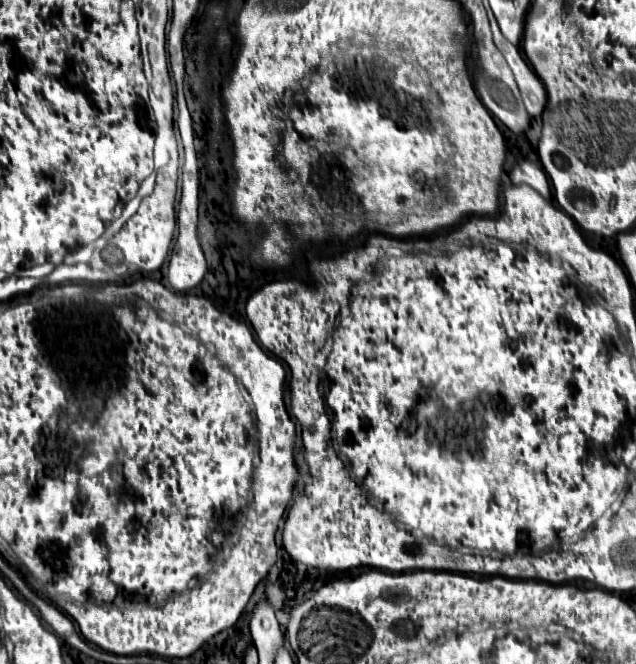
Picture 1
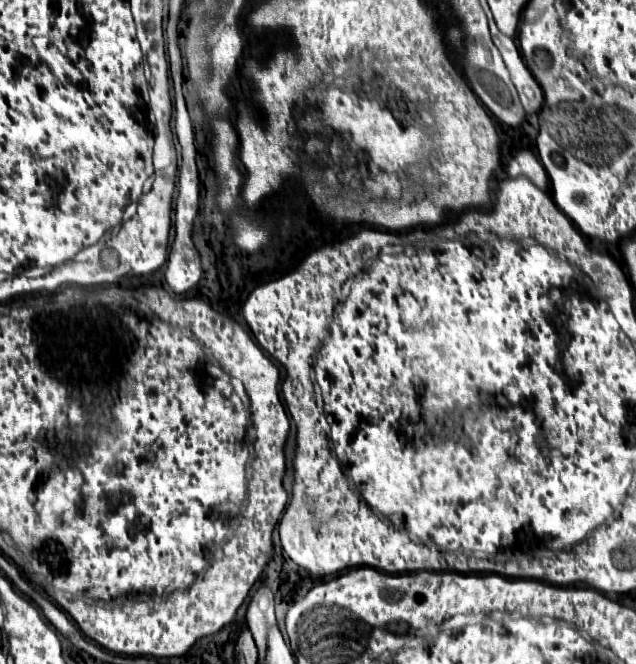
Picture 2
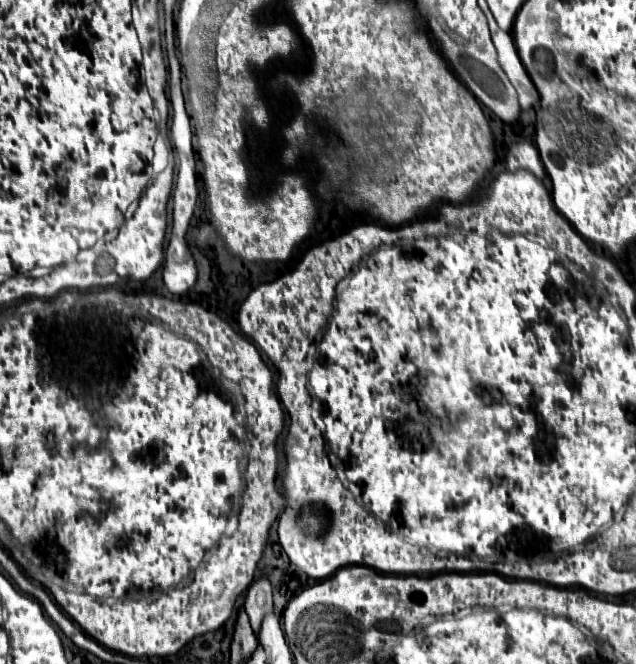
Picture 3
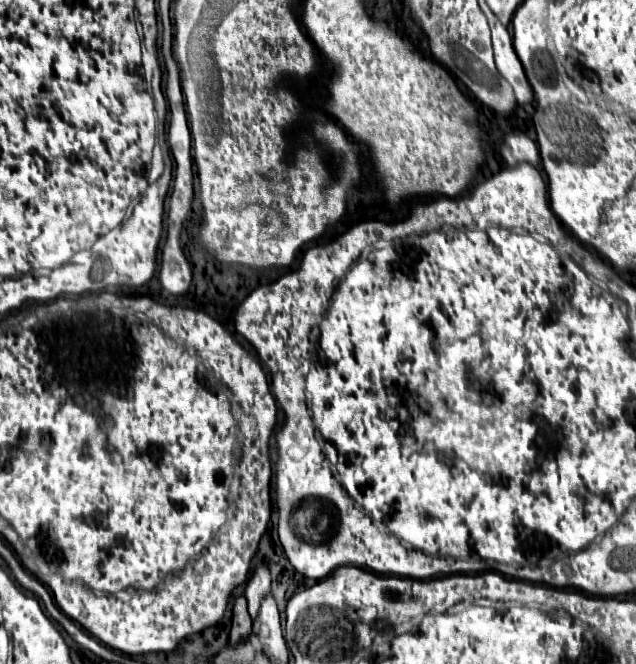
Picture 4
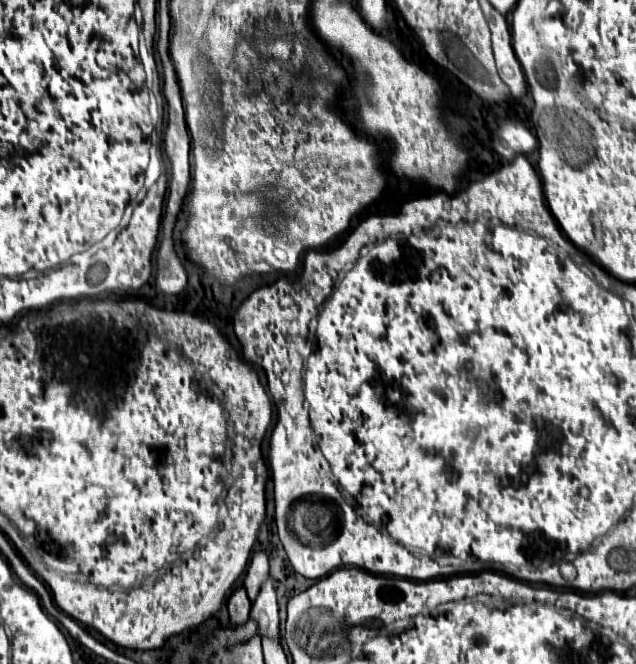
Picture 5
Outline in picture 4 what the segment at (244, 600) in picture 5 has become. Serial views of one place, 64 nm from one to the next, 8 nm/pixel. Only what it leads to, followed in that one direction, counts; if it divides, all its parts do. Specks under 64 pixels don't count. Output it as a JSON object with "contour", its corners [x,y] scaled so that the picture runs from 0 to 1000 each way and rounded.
{"contour":[[[374,898],[368,904],[365,913],[365,949],[362,949],[362,964],[374,967],[384,958],[393,955],[393,943],[396,943],[396,931],[390,925],[390,910],[384,904],[384,898]]]}

